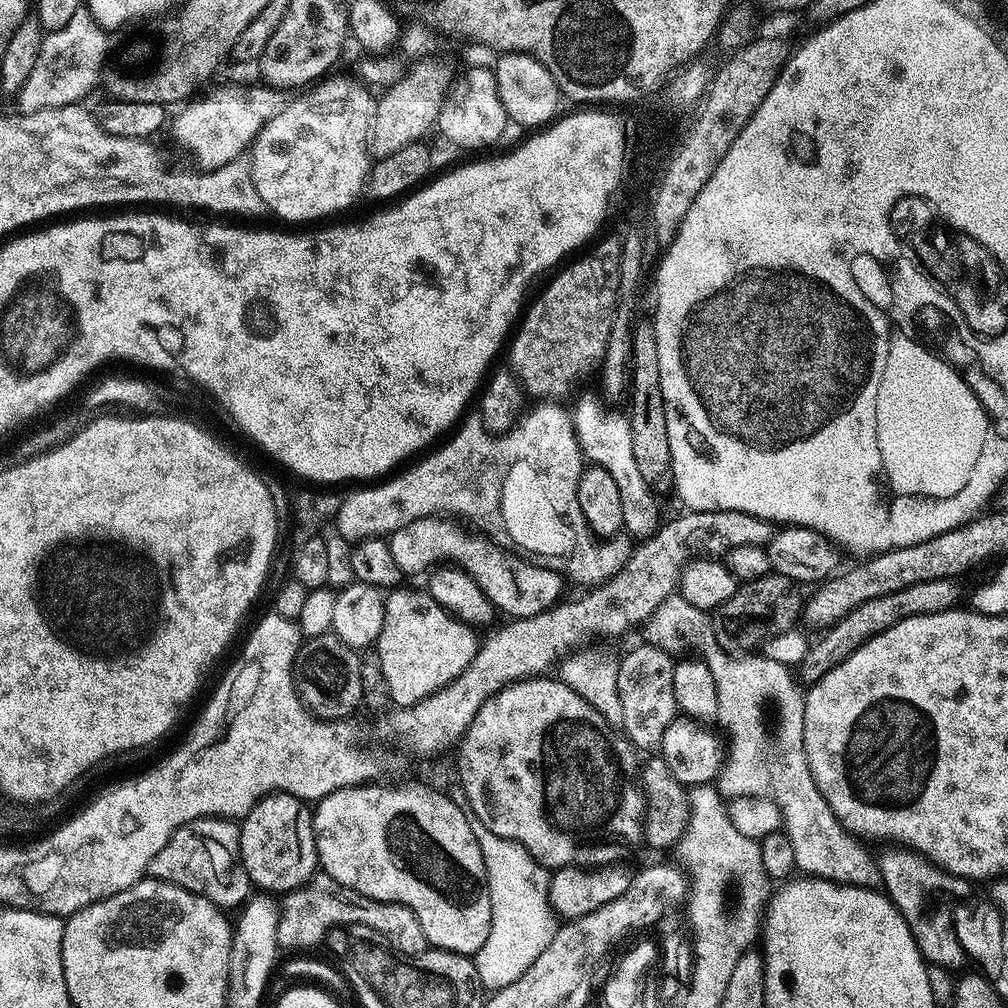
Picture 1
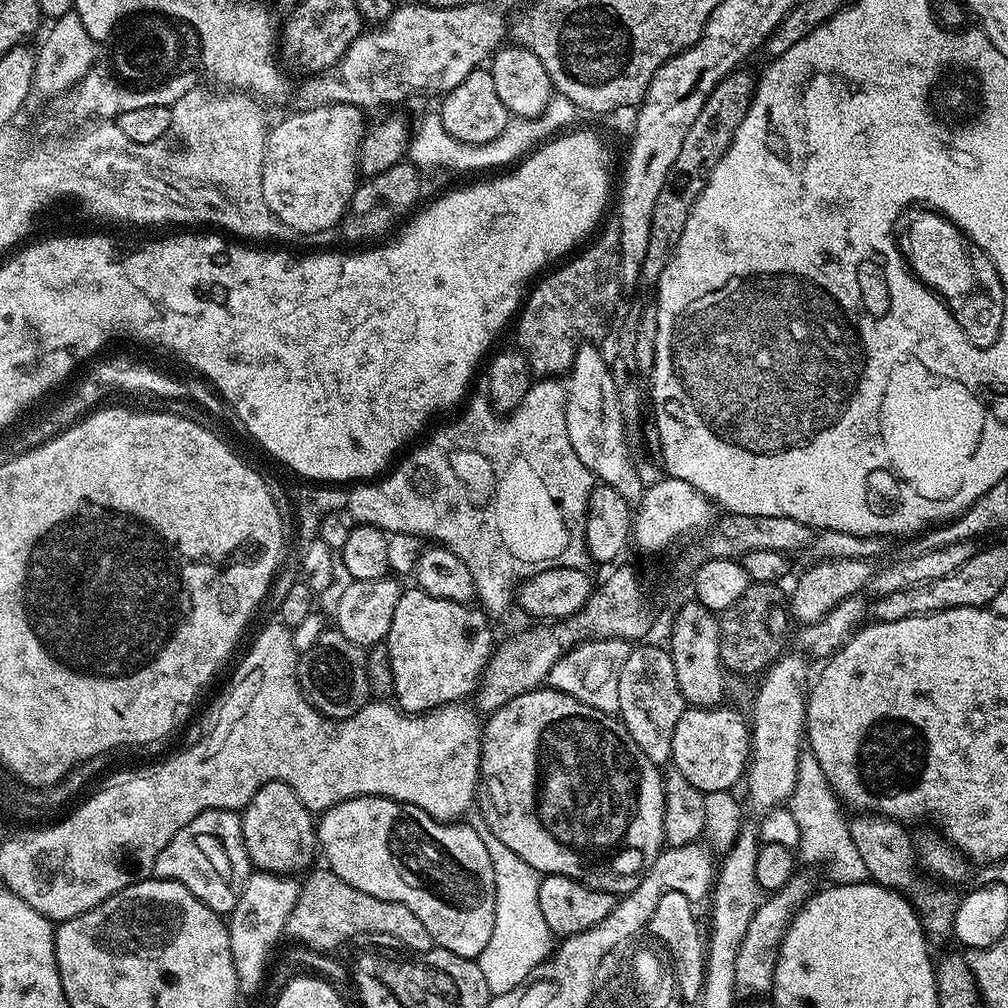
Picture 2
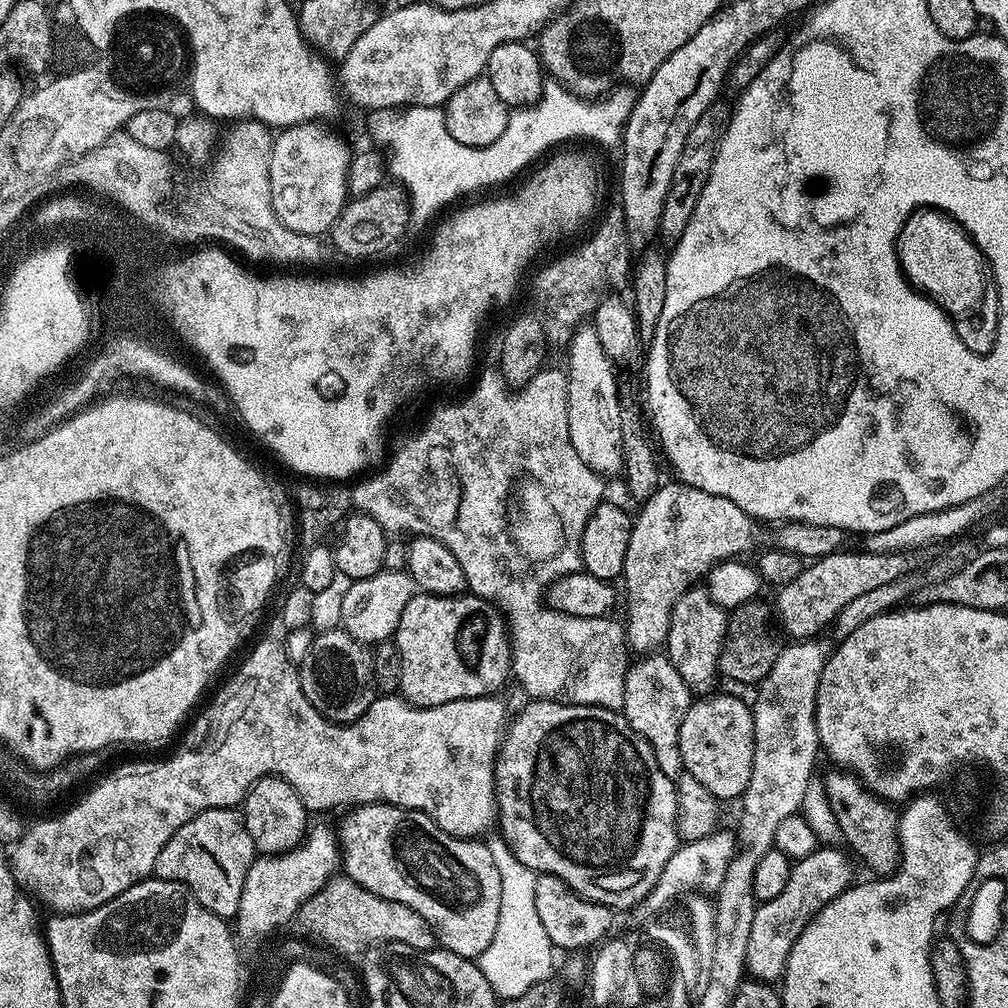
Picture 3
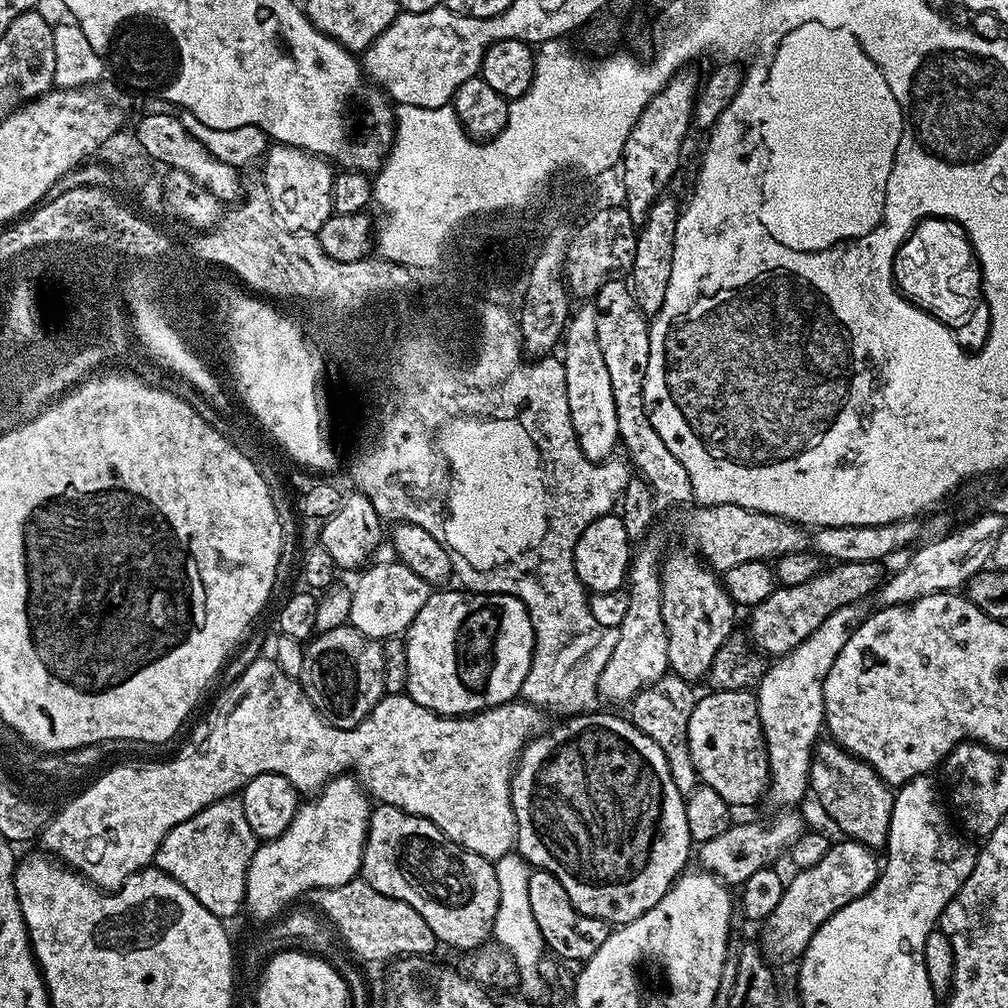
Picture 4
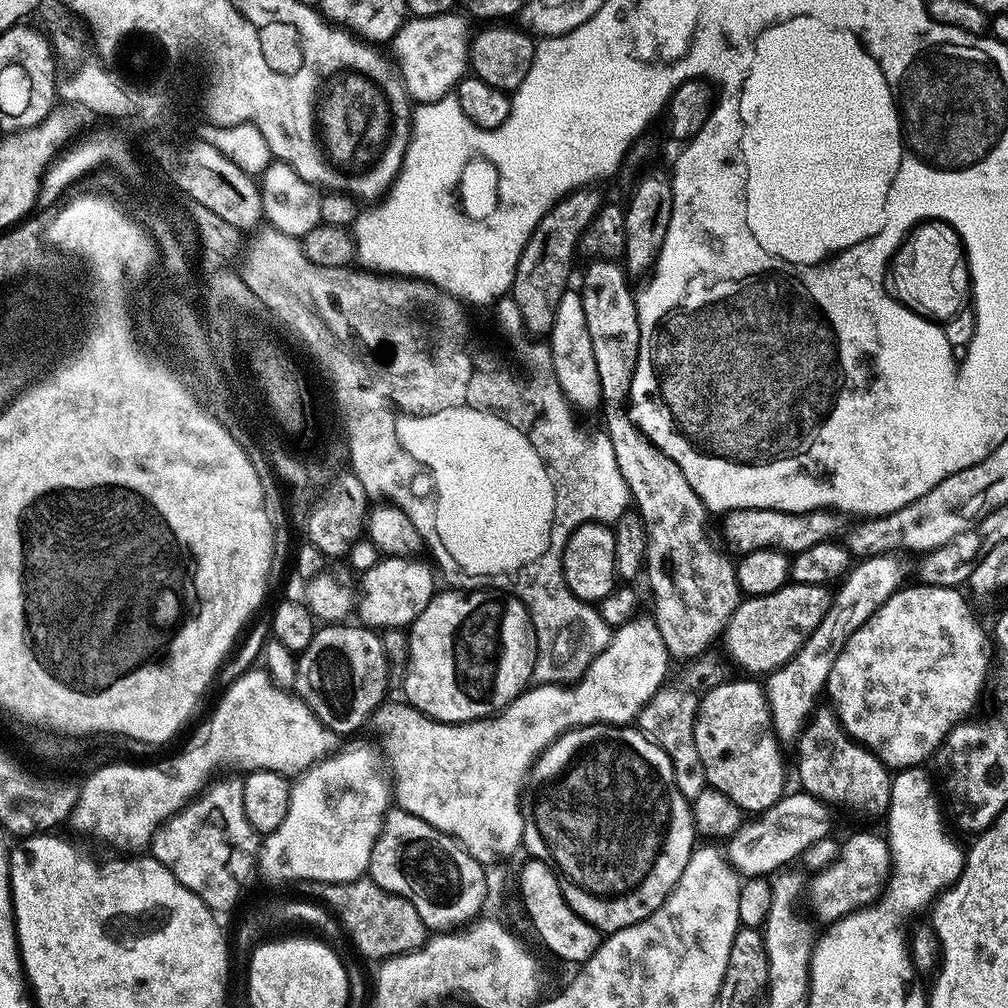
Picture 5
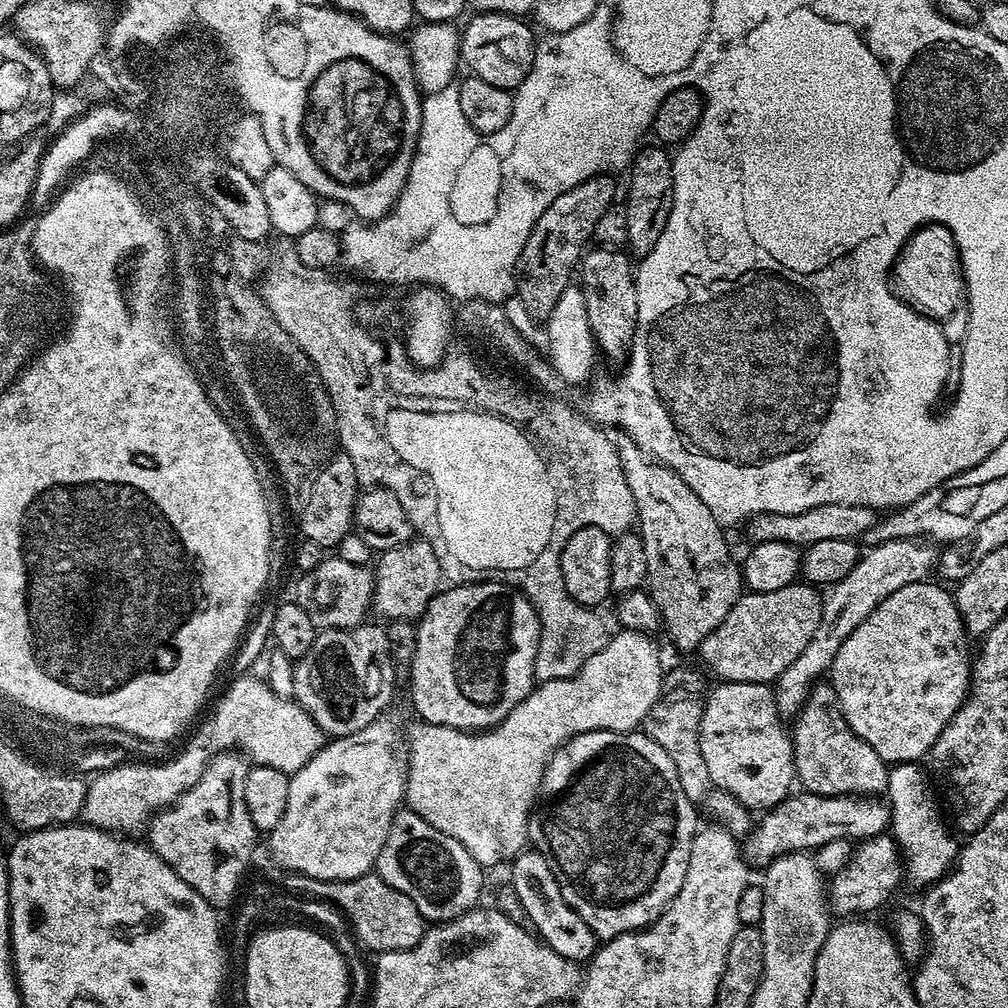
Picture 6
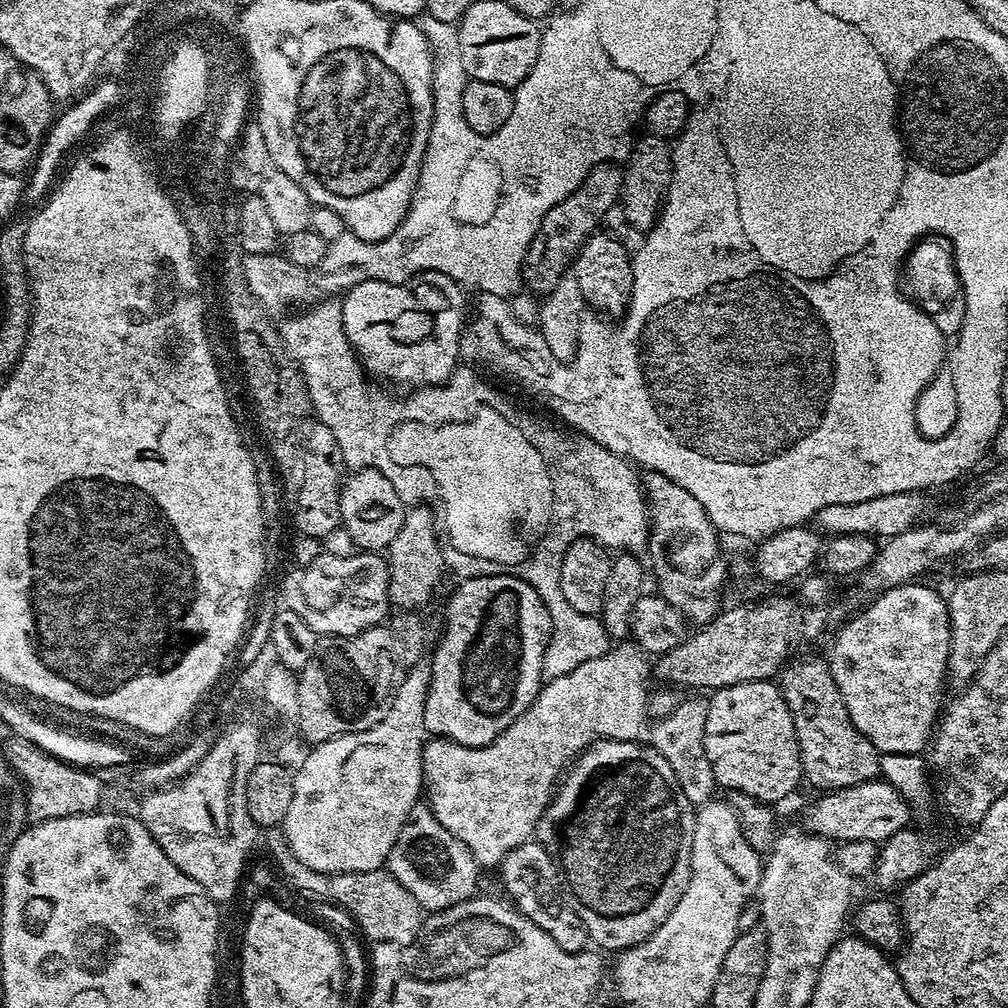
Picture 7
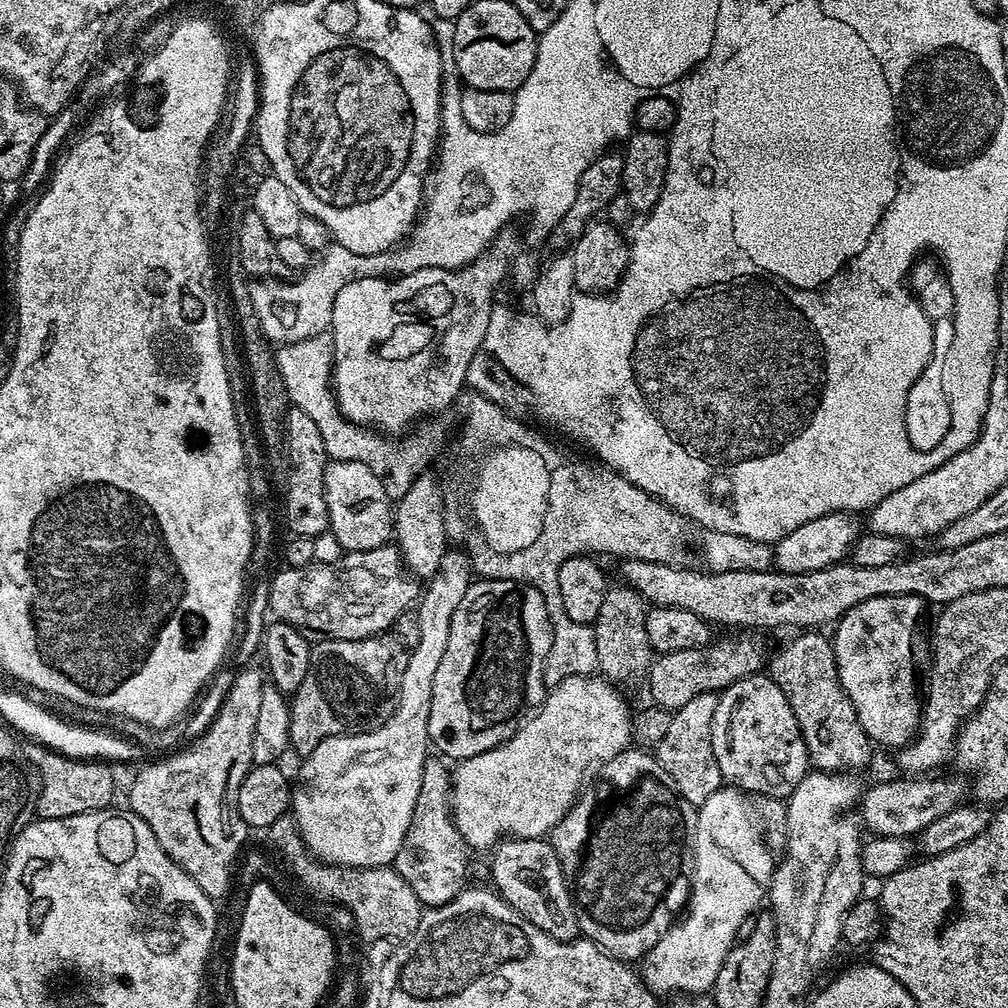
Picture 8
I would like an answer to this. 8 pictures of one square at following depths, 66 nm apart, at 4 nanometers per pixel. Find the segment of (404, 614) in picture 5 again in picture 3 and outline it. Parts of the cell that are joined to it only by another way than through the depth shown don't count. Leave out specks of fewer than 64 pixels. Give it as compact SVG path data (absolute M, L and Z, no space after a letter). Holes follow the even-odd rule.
M381 570L378 574L374 574L370 578L362 578L361 580L353 580L350 590L346 593L346 598L342 603L342 616L339 627L345 632L349 632L351 636L360 644L374 646L379 640L391 640L395 637L396 627L402 618L402 610L406 610L406 602L410 602L410 598L417 595L418 589L411 576L407 571L387 571Z

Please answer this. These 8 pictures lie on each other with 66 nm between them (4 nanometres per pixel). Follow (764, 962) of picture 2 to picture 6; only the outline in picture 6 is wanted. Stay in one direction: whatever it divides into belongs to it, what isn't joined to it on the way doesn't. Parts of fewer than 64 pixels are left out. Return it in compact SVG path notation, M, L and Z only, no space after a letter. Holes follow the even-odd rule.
M891 835L873 836L855 845L852 859L844 869L831 877L826 888L826 899L837 917L848 918L853 914L872 914L892 896L892 891L902 880L902 853L900 845Z

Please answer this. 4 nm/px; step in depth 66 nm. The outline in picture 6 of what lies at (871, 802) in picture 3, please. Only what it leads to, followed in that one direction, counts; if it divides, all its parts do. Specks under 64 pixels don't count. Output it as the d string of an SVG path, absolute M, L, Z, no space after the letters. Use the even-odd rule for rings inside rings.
M820 682L813 687L812 693L804 707L794 717L795 730L791 733L793 748L793 766L795 779L799 787L805 792L813 792L815 796L874 796L879 797L888 790L888 769L884 759L846 722L839 703L836 699L836 691L831 683Z

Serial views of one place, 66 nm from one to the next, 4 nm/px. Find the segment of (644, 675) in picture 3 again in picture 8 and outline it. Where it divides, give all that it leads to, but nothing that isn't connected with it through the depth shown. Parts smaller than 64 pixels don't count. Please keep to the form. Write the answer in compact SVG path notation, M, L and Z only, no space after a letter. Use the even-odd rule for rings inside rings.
M703 692L698 694L698 698L690 698L686 706L672 712L666 734L654 747L656 761L660 763L662 770L666 770L666 774L670 774L670 778L674 778L674 786L678 794L682 794L682 798L686 798L686 802L690 802L697 810L704 805L706 798L710 798L710 794L714 794L724 784L724 776L718 770L718 762L714 758L714 746L712 745L714 710L718 710L719 701L719 695L715 692Z

